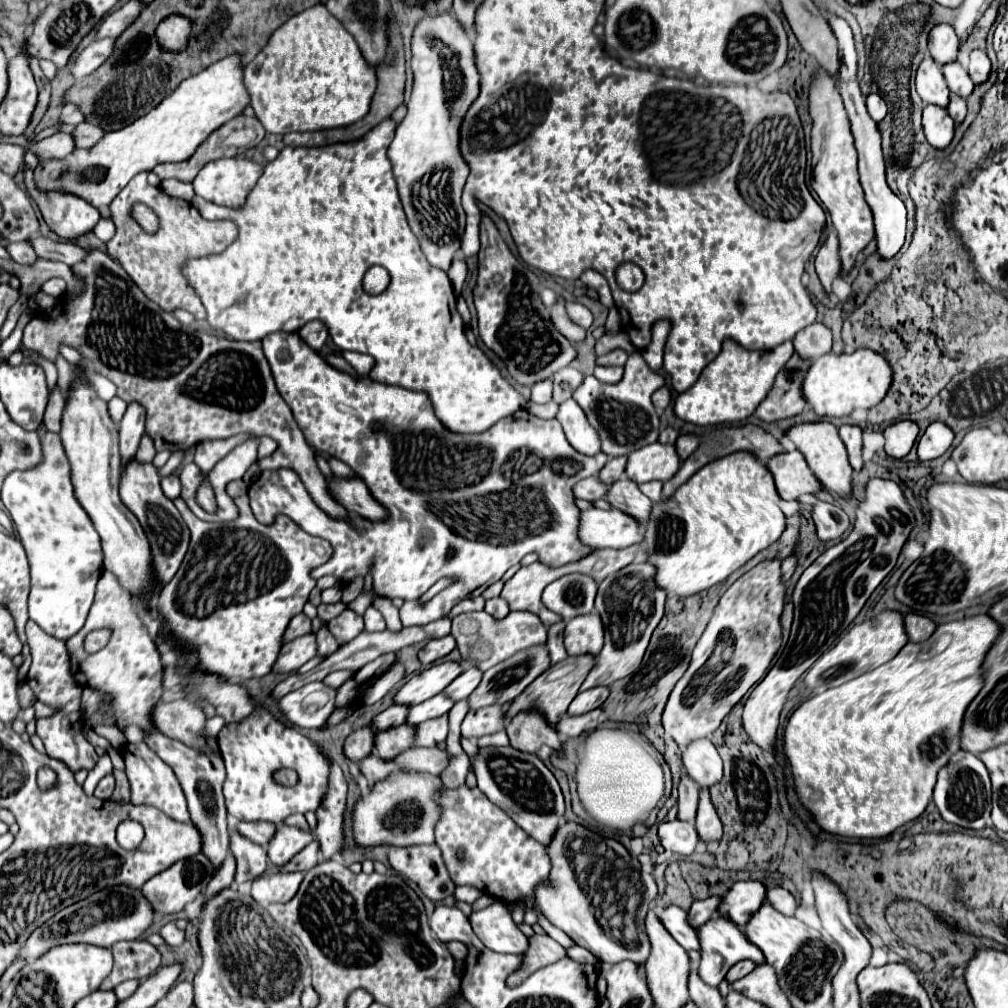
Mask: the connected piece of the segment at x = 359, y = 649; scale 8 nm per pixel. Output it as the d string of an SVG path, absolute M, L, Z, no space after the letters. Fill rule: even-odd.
M448 617L438 619L438 621L432 621L432 623L428 623L428 625L420 625L420 627L404 627L404 629L398 631L398 633L388 631L388 629L386 629L386 631L380 631L380 633L362 631L356 639L352 639L350 643L338 647L336 653L332 653L330 657L326 657L318 667L314 667L314 669L308 671L306 675L294 673L294 675L290 675L288 679L284 679L284 681L274 689L274 695L278 695L278 699L280 699L280 697L284 697L286 693L304 687L306 683L322 681L322 679L324 679L328 673L332 673L332 671L338 671L338 669L360 669L360 667L364 667L366 663L370 663L370 661L374 661L376 657L380 657L382 653L392 653L392 651L404 649L404 647L408 647L408 645L416 645L416 643L422 643L422 641L430 641L430 639L434 639L434 637L444 637L444 635L448 635L448 633L450 633L450 619L448 619Z

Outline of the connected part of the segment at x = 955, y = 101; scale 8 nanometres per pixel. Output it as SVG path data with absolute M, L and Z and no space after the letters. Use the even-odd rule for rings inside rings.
M952 95L950 105L948 105L948 113L954 119L954 123L960 125L964 121L964 117L966 117L966 101L960 99L960 97L956 97L956 95Z

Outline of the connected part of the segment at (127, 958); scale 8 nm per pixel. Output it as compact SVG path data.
M136 939L132 943L116 943L112 947L114 969L104 979L100 989L114 989L118 983L128 979L148 979L160 967L160 951L146 939Z

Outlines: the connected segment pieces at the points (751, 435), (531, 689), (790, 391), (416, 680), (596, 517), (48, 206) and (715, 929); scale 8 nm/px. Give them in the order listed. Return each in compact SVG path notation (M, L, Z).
M742 425L742 427L720 427L720 429L714 429L702 443L700 443L700 447L680 465L680 469L678 469L678 473L670 479L670 481L666 481L664 483L664 493L662 493L662 497L670 497L682 483L686 483L698 469L702 469L704 465L708 465L710 461L716 461L716 459L722 459L722 457L726 457L726 455L732 455L732 453L736 453L736 451L748 451L748 453L752 453L752 455L756 455L756 459L760 461L760 463L766 463L772 455L776 455L776 453L780 453L782 451L782 445L780 443L776 443L776 439L770 435L770 433L766 433L764 429L760 429L760 427L756 427L756 425Z
M576 655L576 657L568 657L562 663L556 663L556 667L546 669L538 679L534 679L526 691L522 691L508 707L508 719L512 719L512 715L516 715L522 709L538 709L540 713L546 715L546 719L556 725L560 721L560 717L566 713L568 705L572 703L572 699L576 697L582 681L586 679L586 675L590 673L590 669L594 667L596 657L594 655Z
M792 357L784 365L780 375L776 375L776 383L772 391L754 413L760 421L776 423L782 419L790 419L806 407L804 399L800 399L800 383L804 379L804 371L808 371L808 363L810 361Z
M444 661L440 665L432 665L430 669L418 673L412 677L394 697L396 703L406 703L406 705L416 705L422 703L440 691L444 691L458 675L464 671L464 665L458 661Z
M596 507L582 511L578 537L590 549L624 549L634 543L642 543L640 523L636 523L622 511L604 511Z
M28 151L28 157L24 157L24 163L26 163L24 179L26 179L28 193L32 195L48 227L56 235L72 239L72 237L84 235L98 223L100 219L98 209L92 207L88 201L80 199L78 195L68 193L68 191L40 191L36 187L34 169L38 167L40 159L32 151Z
M714 915L708 923L704 923L698 931L700 935L700 955L702 955L702 961L700 961L700 967L698 967L698 975L704 983L712 985L712 987L718 987L718 983L726 977L728 969L732 965L736 965L738 961L742 959L750 959L754 963L766 963L762 951L750 943L750 939L736 927L736 923L730 919L730 917L724 917L724 915Z

